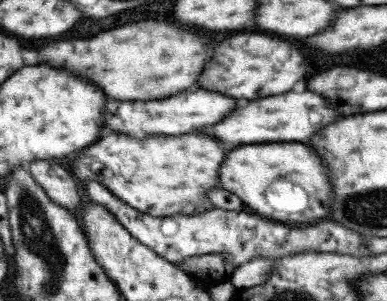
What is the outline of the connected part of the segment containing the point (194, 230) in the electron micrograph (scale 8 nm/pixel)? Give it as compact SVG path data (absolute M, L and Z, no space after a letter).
M97 181L86 183L88 200L104 207L116 223L128 234L146 247L149 247L157 256L168 262L179 263L186 257L221 253L226 264L236 267L246 264L247 261L265 255L265 257L279 257L297 254L302 251L318 252L319 254L334 253L352 255L352 257L368 257L371 253L366 249L364 236L346 229L338 223L325 219L322 223L308 224L302 229L296 225L270 221L251 212L234 212L221 208L204 211L200 215L184 216L172 215L168 217L150 217L144 215L114 196Z

